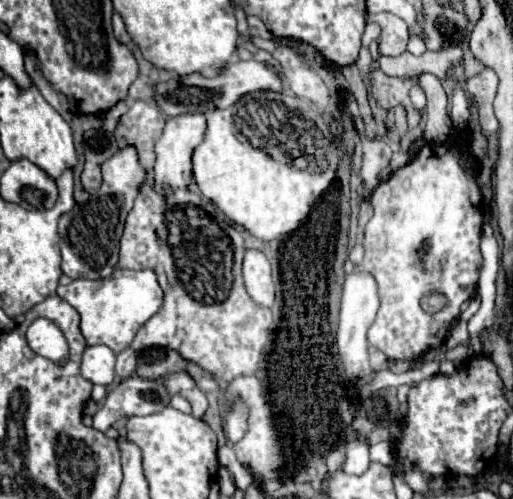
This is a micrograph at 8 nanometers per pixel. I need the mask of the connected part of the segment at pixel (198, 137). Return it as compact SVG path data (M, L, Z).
M182 114L182 116L174 116L174 118L170 118L170 122L166 122L162 138L156 142L156 162L154 162L154 190L156 192L162 192L166 188L178 190L178 188L186 188L190 184L190 180L192 180L192 152L202 142L204 130L206 130L204 114Z

